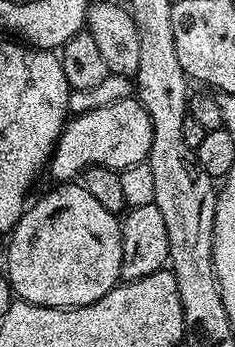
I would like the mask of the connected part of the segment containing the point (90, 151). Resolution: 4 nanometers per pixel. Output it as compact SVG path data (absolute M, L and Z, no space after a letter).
M138 97L122 98L101 108L76 114L63 127L59 142L51 154L49 174L59 184L78 179L88 168L125 171L130 166L142 166L147 161L153 144L153 124L149 112L140 104Z

